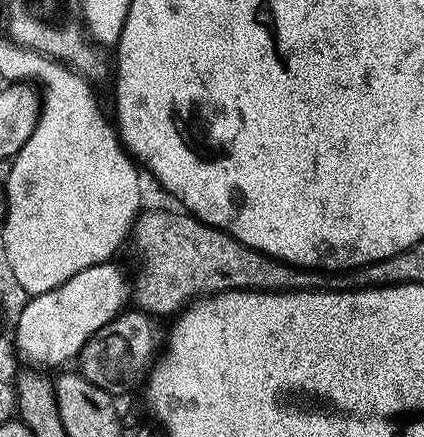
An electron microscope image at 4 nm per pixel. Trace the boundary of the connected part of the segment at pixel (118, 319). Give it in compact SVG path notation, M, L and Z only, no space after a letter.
M135 308L120 311L85 342L75 360L78 373L91 384L119 394L125 382L140 376L152 365L165 340L165 326L156 315Z

